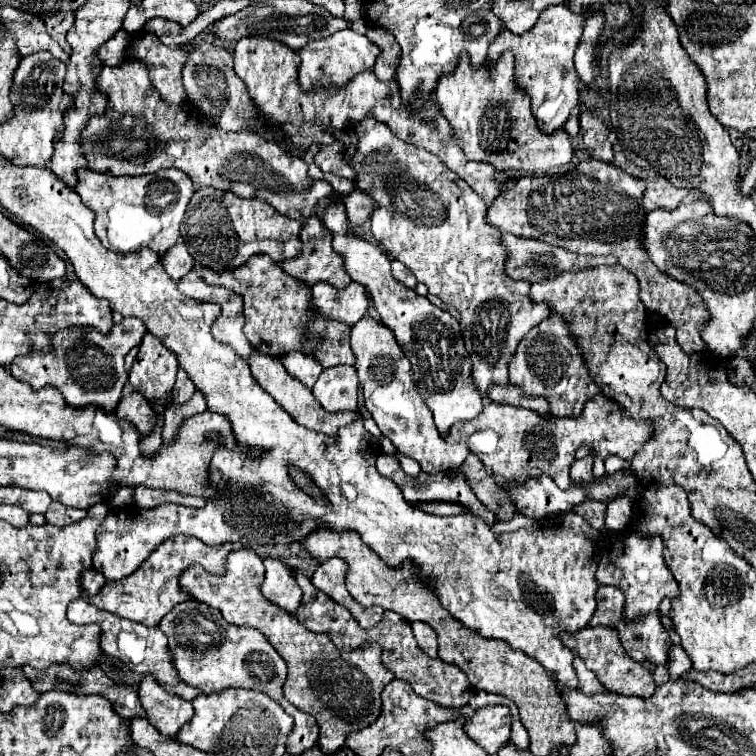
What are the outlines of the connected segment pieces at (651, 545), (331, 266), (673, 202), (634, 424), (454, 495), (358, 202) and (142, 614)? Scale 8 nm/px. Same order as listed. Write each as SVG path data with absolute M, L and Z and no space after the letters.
M635 531L615 535L599 561L595 579L599 585L613 585L619 587L625 593L625 605L623 605L623 619L633 621L649 613L657 613L659 605L665 597L673 599L679 595L677 581L673 579L669 567L663 561L663 539L659 535L643 537Z
M307 217L303 221L303 229L301 229L299 237L301 237L301 243L303 243L303 253L295 259L285 261L283 271L287 275L293 275L293 277L305 281L307 285L315 285L319 281L325 281L325 283L329 283L337 289L345 289L351 283L351 279L349 279L349 275L343 267L343 257L339 253L335 253L335 249L331 245L333 235L329 233L329 229L325 229L323 221L319 221L319 217Z
M643 177L643 179L647 181L647 191L645 191L645 197L643 197L647 211L653 211L657 207L677 209L681 199L691 191L691 189L675 187L665 177Z
M595 395L585 403L583 413L575 419L543 419L537 411L515 407L507 403L485 403L485 409L471 421L463 421L459 433L465 437L473 455L493 471L495 475L523 483L527 477L549 475L559 485L559 489L567 489L571 485L569 467L575 461L575 451L581 445L589 445L599 457L619 455L629 461L641 449L649 435L653 435L653 423L643 419L633 419L625 415L625 409L609 401L609 397Z
M383 453L377 457L377 471L379 471L381 475L389 477L389 479L401 489L405 501L411 503L411 505L415 505L415 503L433 503L433 501L457 503L457 505L461 505L467 513L485 519L489 525L499 523L497 517L493 517L493 511L487 511L487 509L481 505L481 501L477 499L477 495L469 489L469 483L467 483L467 479L465 479L465 475L463 475L461 471L457 471L455 475L453 475L453 473L429 475L429 473L423 473L423 471L421 471L417 477L409 477L409 475L403 473L403 469L401 469L401 465L399 465L399 461L397 461L395 457L389 457L389 455L383 455Z
M355 189L349 195L339 195L337 193L337 201L341 199L341 203L345 205L347 211L347 221L349 221L349 229L357 229L359 225L363 225L373 211L377 209L377 203L373 203L373 197L369 197L365 191Z
M185 535L169 537L169 541L163 541L147 557L147 561L143 561L143 565L135 573L131 573L129 577L125 577L121 581L107 581L107 585L101 589L101 593L89 597L89 603L97 605L99 609L111 611L119 617L139 621L147 627L155 627L177 603L193 599L191 593L185 593L179 585L179 575L185 569L189 569L197 563L197 565L205 567L207 573L221 575L221 573L225 573L225 557L237 549L239 547L235 543L211 547L211 545L205 545L203 541L197 541L195 537L185 537Z

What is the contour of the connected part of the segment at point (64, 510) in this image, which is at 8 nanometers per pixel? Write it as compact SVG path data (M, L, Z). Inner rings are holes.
M53 501L45 513L47 523L51 525L69 525L71 521L81 521L85 517L83 509L69 509L65 505L57 505L57 501Z

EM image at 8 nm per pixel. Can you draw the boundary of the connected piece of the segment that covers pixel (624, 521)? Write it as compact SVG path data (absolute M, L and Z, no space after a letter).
M619 497L609 501L609 507L605 509L605 525L611 531L623 531L631 519L631 505L633 501L629 497Z

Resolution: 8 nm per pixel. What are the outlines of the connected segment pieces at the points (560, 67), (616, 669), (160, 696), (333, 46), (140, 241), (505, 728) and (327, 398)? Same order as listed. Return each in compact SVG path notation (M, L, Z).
M555 5L541 13L539 21L529 33L513 35L509 33L509 29L505 29L505 33L499 33L499 37L489 47L489 61L497 61L497 57L505 49L515 53L517 85L525 89L525 93L531 97L531 109L543 133L553 133L555 129L561 129L571 109L579 105L581 77L575 69L573 55L583 33L583 23L583 13L575 15L567 5Z
M585 627L573 635L561 635L561 641L571 649L575 651L583 661L585 665L597 675L597 679L611 691L615 693L623 693L623 695L637 695L637 697L643 697L643 699L649 699L655 691L655 681L653 681L653 675L647 667L643 667L641 663L633 661L619 637L617 637L617 631L613 627Z
M141 677L139 699L147 711L149 723L167 737L175 737L179 729L193 717L193 705L165 691L153 677Z
M341 29L325 39L309 41L309 45L295 49L297 55L301 57L299 63L299 85L303 91L309 91L313 87L345 87L357 73L373 69L377 57L379 57L379 47L371 43L365 35L355 33L353 29Z
M91 169L77 171L79 183L75 191L83 203L95 211L95 233L101 243L117 253L135 253L143 247L163 255L181 237L179 227L187 203L195 193L193 181L177 169L159 169L155 175L115 177Z
M487 705L473 713L471 719L465 721L465 733L477 741L489 755L497 755L497 751L509 743L511 739L511 711L507 705Z
M337 365L325 369L317 383L313 385L313 395L321 403L323 409L337 413L337 411L359 411L357 397L359 397L359 381L355 367Z

